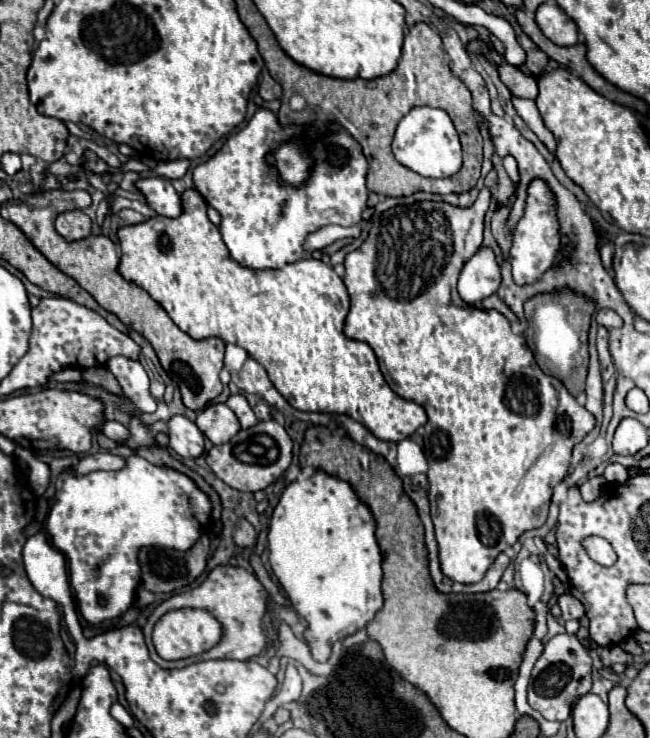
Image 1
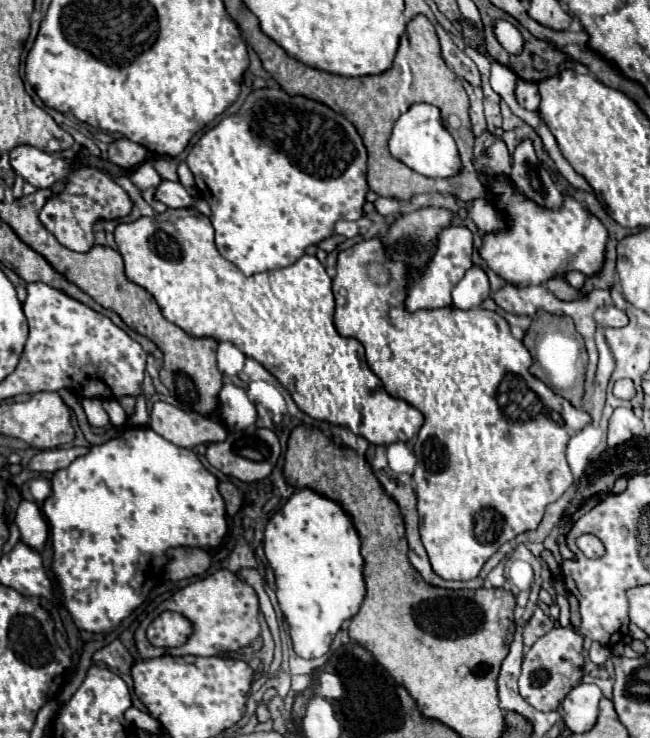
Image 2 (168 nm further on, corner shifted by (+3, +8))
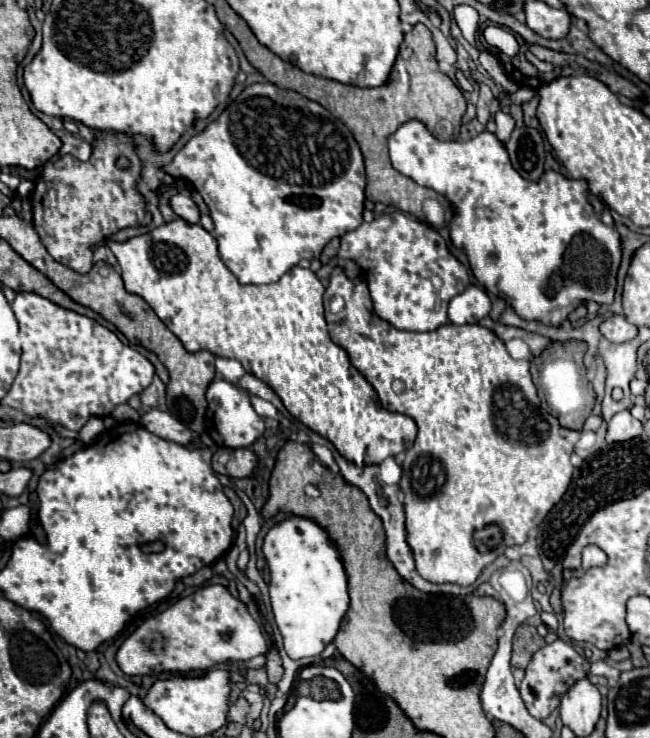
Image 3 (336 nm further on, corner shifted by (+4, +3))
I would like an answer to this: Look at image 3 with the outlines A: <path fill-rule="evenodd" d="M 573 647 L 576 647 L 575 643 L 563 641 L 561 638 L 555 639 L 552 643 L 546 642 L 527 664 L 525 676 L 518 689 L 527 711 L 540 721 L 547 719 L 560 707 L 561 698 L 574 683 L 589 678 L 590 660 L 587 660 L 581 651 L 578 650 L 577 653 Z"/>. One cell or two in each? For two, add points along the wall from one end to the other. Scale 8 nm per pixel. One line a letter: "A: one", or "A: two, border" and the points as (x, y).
A: one

